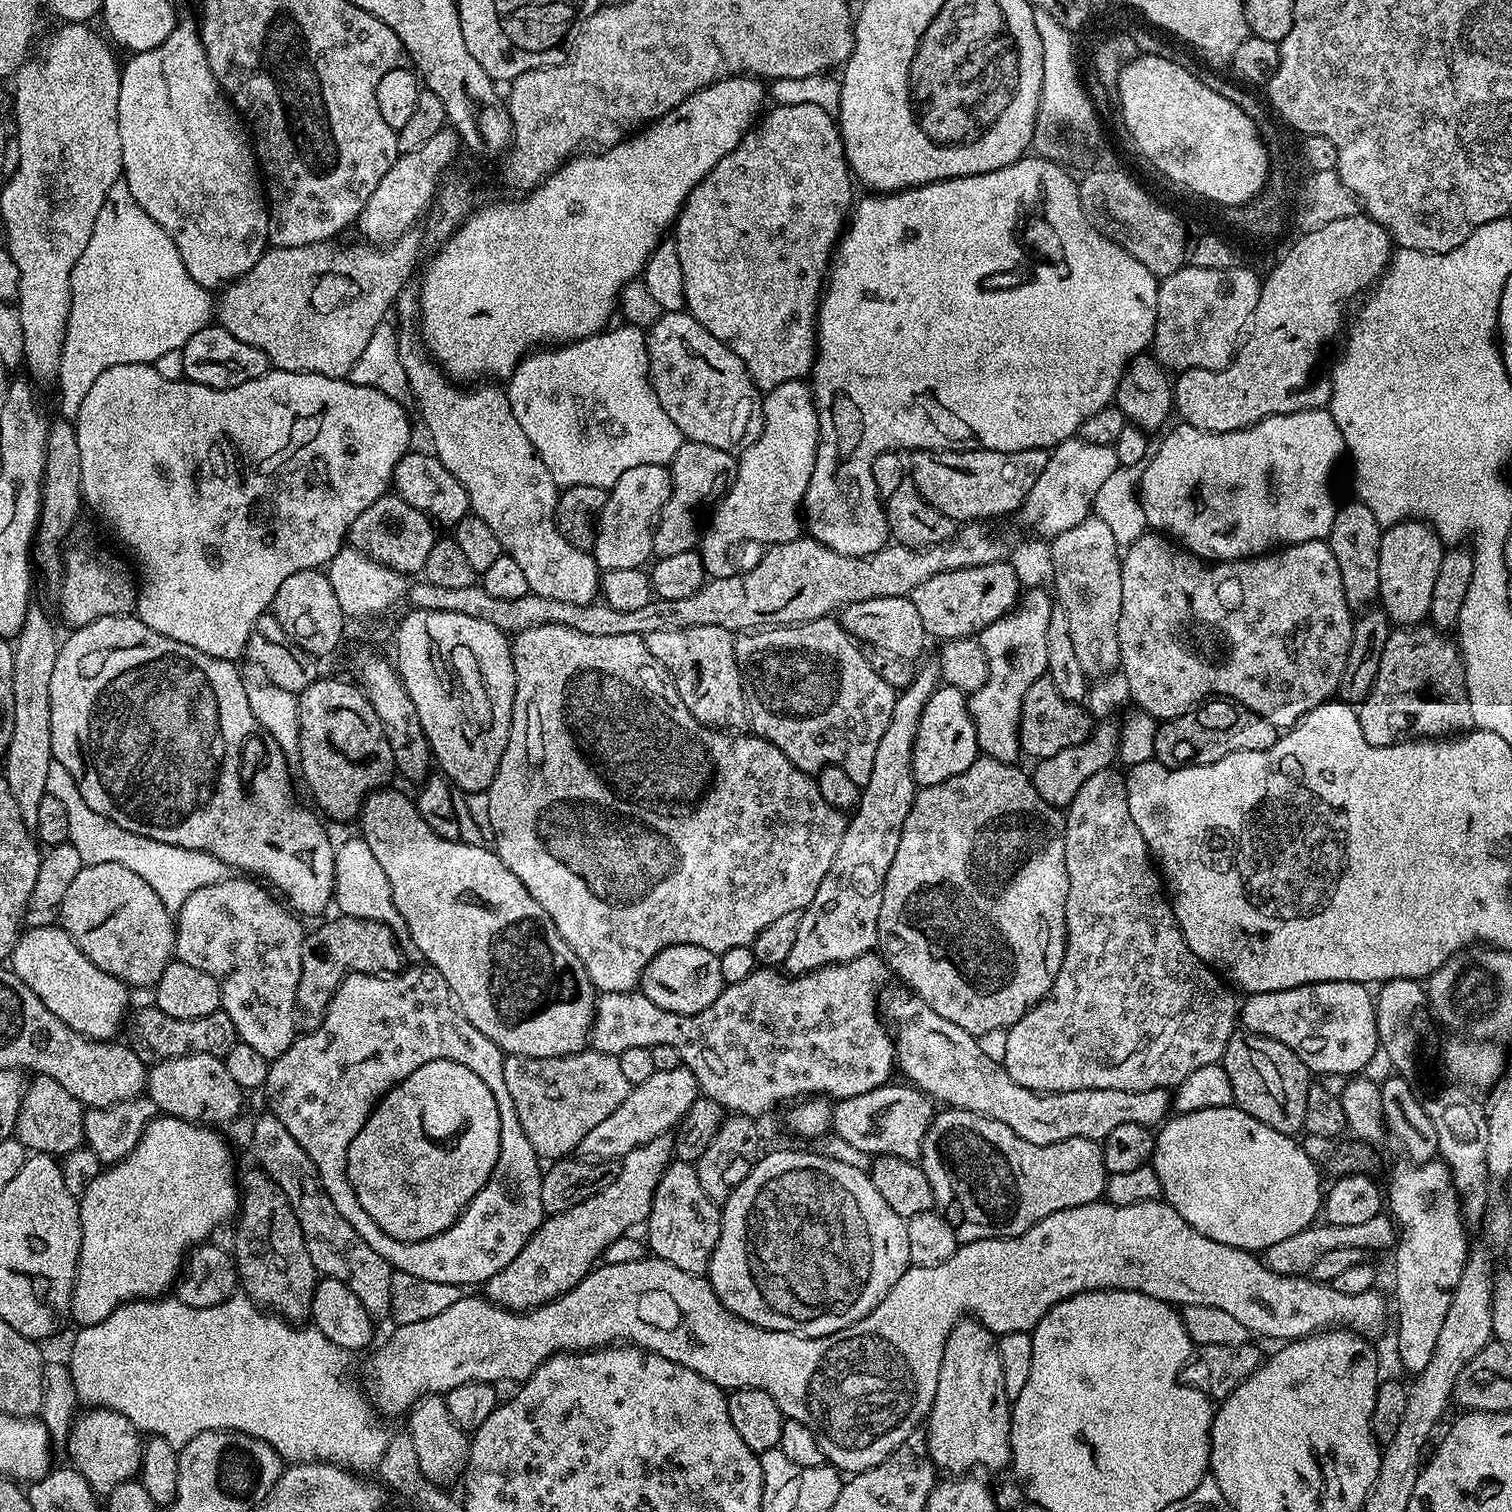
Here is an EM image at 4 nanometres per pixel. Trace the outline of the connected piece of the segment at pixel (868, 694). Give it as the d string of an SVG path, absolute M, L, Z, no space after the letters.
M823 616L805 624L769 626L739 633L736 636L736 664L740 667L740 674L744 678L751 731L762 739L770 741L774 746L778 746L778 750L782 750L782 754L786 754L786 758L790 758L790 762L794 762L794 766L798 766L803 772L816 774L821 768L832 765L844 770L859 786L870 782L870 770L874 770L874 753L878 750L878 742L882 742L882 734L886 734L886 726L890 726L890 714L894 710L898 692L886 682L882 682L882 678L874 674L874 670L870 670L867 655L860 651L862 651L861 645L840 625L839 619L832 616Z

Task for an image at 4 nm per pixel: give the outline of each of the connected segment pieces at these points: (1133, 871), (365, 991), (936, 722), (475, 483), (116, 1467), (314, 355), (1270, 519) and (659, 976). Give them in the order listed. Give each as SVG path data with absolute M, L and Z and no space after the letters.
M1115 767L1100 768L1098 774L1086 778L1086 782L1082 782L1082 790L1074 794L1074 802L1066 809L1066 874L1070 878L1070 894L1066 898L1068 945L1064 951L1062 970L1058 970L1058 978L1052 991L1008 1029L1004 1069L1015 1084L1035 1092L1069 1092L1091 1088L1135 1092L1155 1088L1172 1090L1201 1066L1221 1063L1226 1046L1238 1028L1238 1000L1236 1004L1232 997L1233 989L1213 969L1202 963L1194 950L1190 950L1190 946L1186 946L1182 930L1172 913L1169 897L1165 895L1166 888L1162 877L1154 867L1154 861L1138 826L1134 826L1134 817L1131 816L1128 805L1128 781L1125 773L1116 771Z
M431 966L423 967L405 967L395 974L354 972L345 976L334 998L328 1003L323 1022L317 1028L297 1035L286 1054L269 1063L268 1077L262 1092L263 1095L268 1095L267 1107L276 1115L278 1122L282 1122L282 1126L290 1130L294 1142L298 1142L298 1146L302 1146L302 1150L310 1154L310 1162L314 1162L318 1170L322 1190L330 1198L330 1202L334 1202L338 1214L342 1214L342 1218L346 1218L350 1226L354 1226L354 1234L358 1234L358 1238L362 1238L362 1242L366 1242L366 1246L370 1246L370 1250L374 1250L378 1258L382 1258L397 1272L412 1274L429 1282L484 1286L490 1278L494 1278L494 1274L498 1274L498 1270L510 1266L510 1262L518 1258L522 1246L526 1246L528 1239L546 1218L540 1189L542 1161L536 1155L530 1138L526 1138L526 1130L522 1130L518 1110L498 1108L498 1162L494 1162L494 1170L486 1186L482 1186L482 1190L474 1194L460 1216L449 1228L442 1230L442 1234L434 1234L430 1238L409 1244L390 1238L390 1234L386 1234L386 1230L382 1230L378 1222L374 1222L374 1218L370 1218L370 1214L362 1210L362 1202L358 1202L354 1186L350 1186L348 1177L350 1142L358 1138L358 1130L362 1130L378 1101L393 1086L410 1078L410 1074L414 1074L418 1066L426 1066L426 1062L440 1060L440 1054L448 1054L440 1052L440 1034L452 1034L452 1038L444 1042L460 1046L464 1044L464 1050L466 1042L470 1042L466 1036L454 1040L456 1030L470 1030L472 1023L460 1013L442 974L435 972Z
M937 687L936 693L926 702L922 718L918 722L912 751L912 773L917 785L927 786L946 782L954 774L962 774L966 766L976 760L976 727L968 713L968 696L959 688Z
M401 331L397 344L402 370L406 370L406 378L410 382L414 408L420 411L424 428L432 439L431 451L442 462L442 466L446 466L446 470L450 470L450 474L462 482L468 495L471 515L482 518L482 522L494 530L494 538L498 538L503 555L518 562L522 574L526 574L529 593L542 598L558 598L558 602L593 603L600 592L602 570L596 565L591 551L570 546L570 542L566 542L556 528L558 486L546 462L542 462L522 426L518 426L518 418L514 418L514 410L510 410L507 391L492 382L484 382L479 386L461 386L453 382L432 359L415 331Z
M99 1406L84 1410L75 1417L69 1430L67 1459L71 1467L86 1478L97 1494L107 1494L140 1471L142 1436L122 1414Z
M412 235L400 236L391 241L390 246L359 242L349 248L335 248L335 243L325 242L293 248L269 247L249 272L224 285L214 304L215 323L230 330L234 338L258 346L273 369L322 374L335 380L347 377L370 343L370 334L385 323L387 316L384 315L390 312L396 296L406 286L404 279L411 272L420 248L419 238Z
M1327 408L1302 410L1294 414L1274 414L1249 428L1234 430L1233 432L1199 432L1189 424L1181 423L1160 445L1155 445L1154 451L1144 464L1144 473L1140 479L1139 498L1142 510L1146 514L1149 529L1171 538L1182 548L1199 556L1205 562L1227 562L1230 560L1246 560L1253 556L1263 556L1281 546L1301 544L1311 540L1327 540L1332 533L1334 518L1336 517L1337 501L1332 501L1328 493L1328 479L1332 476L1332 467L1336 459L1345 455L1342 430L1338 430L1338 422L1334 422L1332 413Z
M679 944L662 950L649 962L640 976L638 988L646 998L650 998L650 1002L654 1002L654 1006L689 1016L706 1010L706 1006L710 1006L714 998L718 998L724 986L717 953L702 950L702 946Z

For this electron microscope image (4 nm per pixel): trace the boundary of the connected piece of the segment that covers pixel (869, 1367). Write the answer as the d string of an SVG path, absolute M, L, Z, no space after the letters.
M1147 1200L1146 1202L1138 1202L1134 1206L1122 1206L1121 1208L1116 1204L1097 1202L1087 1204L1086 1206L1078 1206L1077 1208L1058 1210L1054 1214L1042 1218L1042 1222L1038 1222L1020 1236L1013 1236L1007 1240L975 1240L969 1244L960 1244L956 1249L956 1253L951 1258L933 1268L930 1266L909 1266L902 1274L902 1278L898 1278L898 1282L894 1282L890 1294L886 1294L884 1301L870 1314L866 1314L866 1318L862 1318L858 1322L854 1322L850 1326L846 1326L829 1336L799 1336L797 1332L775 1332L774 1330L766 1330L765 1328L754 1326L750 1322L738 1318L730 1310L726 1310L726 1306L722 1306L722 1302L716 1297L711 1284L708 1283L704 1276L695 1276L686 1270L678 1270L678 1266L670 1266L670 1262L655 1258L643 1258L634 1262L620 1262L618 1265L601 1263L593 1268L586 1278L582 1278L582 1282L578 1282L578 1286L574 1286L566 1294L562 1294L555 1300L538 1305L538 1307L531 1308L528 1311L508 1311L483 1295L480 1297L464 1294L461 1295L460 1300L454 1302L452 1306L446 1307L446 1310L432 1318L393 1327L394 1330L389 1334L388 1341L372 1356L372 1365L368 1368L369 1389L367 1388L367 1391L377 1405L380 1403L390 1415L396 1416L399 1412L401 1414L407 1413L412 1405L423 1396L447 1394L450 1390L454 1390L454 1386L462 1386L471 1380L482 1380L485 1382L516 1380L515 1382L523 1382L535 1374L540 1364L545 1364L549 1358L557 1356L559 1352L587 1352L598 1348L606 1348L615 1345L617 1342L627 1342L636 1345L637 1348L644 1348L647 1352L657 1352L659 1356L670 1358L670 1362L678 1362L682 1366L694 1370L703 1380L714 1382L719 1388L725 1390L735 1390L738 1388L766 1390L766 1394L770 1394L770 1398L774 1398L774 1402L778 1402L782 1415L789 1420L802 1422L815 1434L818 1446L822 1450L827 1463L831 1464L833 1468L841 1473L855 1474L857 1472L865 1472L871 1468L877 1468L896 1447L902 1442L906 1442L906 1438L910 1438L912 1432L917 1431L921 1427L928 1411L932 1409L934 1394L938 1390L938 1370L942 1370L942 1350L946 1350L946 1338L950 1338L950 1330L954 1330L954 1326L959 1320L975 1318L981 1324L986 1325L993 1334L1031 1332L1036 1327L1037 1322L1058 1302L1062 1302L1071 1296L1076 1296L1080 1292L1098 1292L1101 1288L1125 1288L1131 1292L1150 1294L1154 1298L1164 1300L1173 1306L1218 1306L1218 1310L1226 1310L1226 1314L1231 1314L1237 1322L1242 1322L1242 1326L1246 1326L1246 1330L1253 1337L1269 1336L1270 1339L1276 1340L1275 1342L1303 1340L1304 1337L1312 1336L1315 1332L1330 1330L1335 1326L1349 1326L1353 1331L1360 1333L1362 1336L1373 1338L1372 1336L1378 1335L1384 1328L1384 1300L1379 1296L1379 1291L1373 1290L1366 1294L1350 1294L1347 1296L1332 1287L1331 1283L1328 1282L1314 1280L1308 1276L1283 1276L1278 1274L1274 1270L1270 1270L1259 1255L1247 1252L1241 1248L1235 1248L1234 1246L1226 1246L1222 1242L1214 1242L1210 1238L1206 1238L1206 1234L1198 1234L1198 1230L1190 1227L1182 1218L1182 1214L1178 1214L1178 1210L1174 1210L1167 1202Z

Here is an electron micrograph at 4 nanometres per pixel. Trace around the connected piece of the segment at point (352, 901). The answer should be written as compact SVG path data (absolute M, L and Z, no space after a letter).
M353 834L341 845L340 843L337 845L333 899L335 907L340 908L341 915L359 920L382 922L390 926L401 953L416 952L414 938L410 938L410 930L406 926L406 918L402 918L402 914L398 914L398 906L394 906L394 894L390 894L390 881L386 878L386 873L382 871L378 858L374 858L370 846L366 846L364 837L359 834Z

